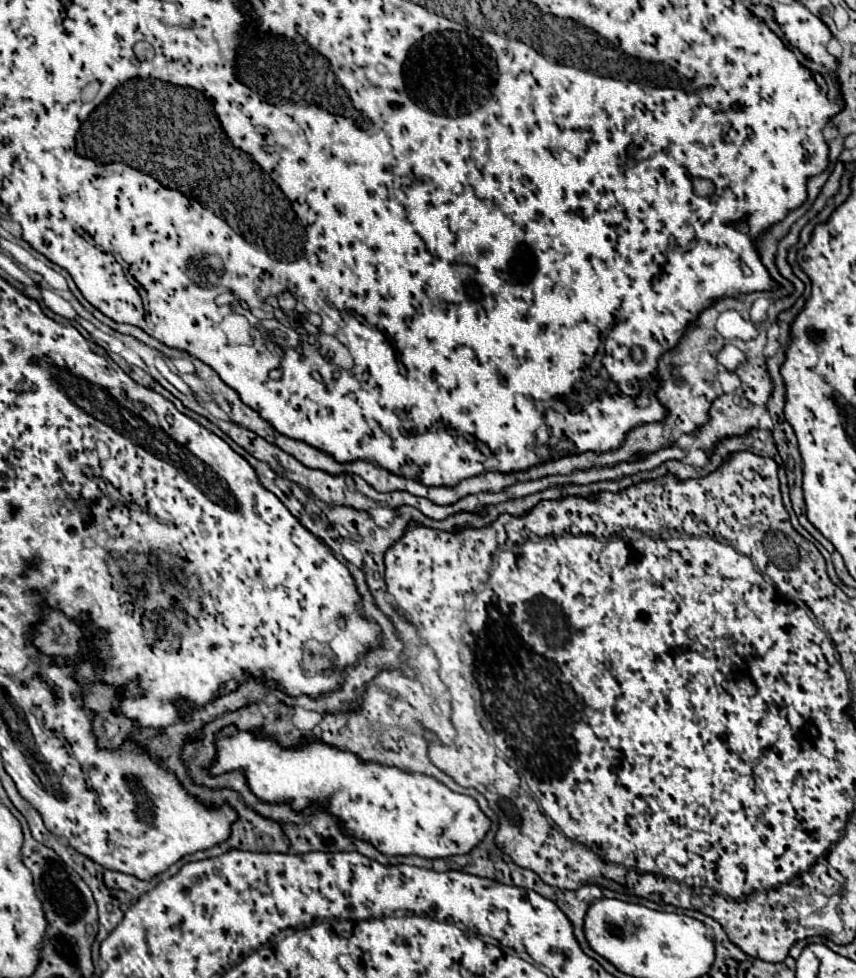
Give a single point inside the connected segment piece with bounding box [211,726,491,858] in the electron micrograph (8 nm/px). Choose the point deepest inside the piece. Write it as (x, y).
(399, 813)

